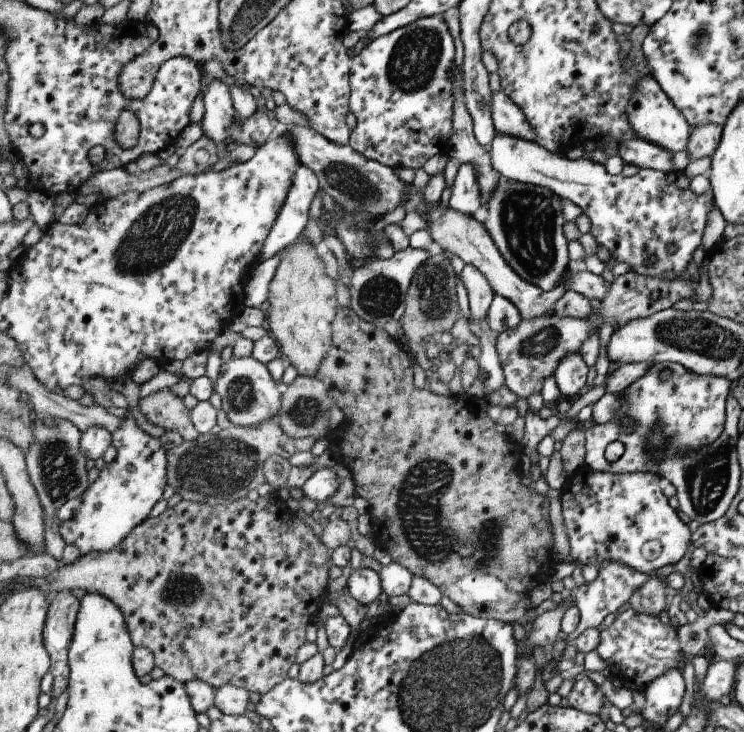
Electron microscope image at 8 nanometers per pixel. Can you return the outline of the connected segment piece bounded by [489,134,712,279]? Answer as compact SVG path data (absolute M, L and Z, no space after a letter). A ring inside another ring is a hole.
M498 134L495 137L495 140L489 145L489 150L492 156L492 161L494 167L509 180L514 180L517 182L527 183L530 185L540 186L544 189L549 189L558 194L562 199L569 203L579 206L583 215L587 216L590 220L590 229L589 233L595 238L597 245L603 246L608 250L608 253L611 257L614 258L614 262L625 262L631 266L633 272L639 273L640 275L647 276L658 276L666 279L672 279L673 277L685 274L687 264L691 262L691 256L693 256L693 250L701 244L701 233L703 226L705 224L705 215L709 212L709 202L712 199L709 190L704 192L702 195L695 195L688 189L689 179L683 174L683 172L661 172L656 171L655 169L638 169L635 174L629 177L623 177L621 175L609 175L602 164L592 162L589 159L568 159L565 157L565 154L559 154L553 151L550 151L548 148L541 146L537 142L526 141L522 138L515 138L511 135ZM669 244L675 244L677 246L677 251L674 254L669 254L667 252L667 246Z

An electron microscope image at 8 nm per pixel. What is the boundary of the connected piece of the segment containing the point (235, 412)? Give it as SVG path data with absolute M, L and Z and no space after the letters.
M234 356L230 361L221 364L216 392L221 396L222 408L233 426L252 427L269 419L275 419L280 411L284 398L284 387L273 378L264 362L255 357Z

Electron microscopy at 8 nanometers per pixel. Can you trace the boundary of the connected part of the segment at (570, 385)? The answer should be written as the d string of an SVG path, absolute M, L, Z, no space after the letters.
M579 351L567 353L561 359L554 375L565 398L574 400L581 394L587 380L587 369L588 366Z

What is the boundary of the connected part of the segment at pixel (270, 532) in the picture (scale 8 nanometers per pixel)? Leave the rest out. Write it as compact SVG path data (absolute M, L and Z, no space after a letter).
M271 494L269 497L258 497L256 501L245 497L236 501L221 502L221 505L217 506L182 499L174 507L166 508L160 515L149 517L145 522L137 525L133 532L112 551L93 551L88 555L80 556L76 563L62 566L44 579L18 577L14 581L40 586L47 594L72 588L82 588L87 592L99 591L121 607L135 647L147 647L152 650L156 658L156 666L164 670L167 675L173 676L182 683L201 679L216 689L232 684L247 689L256 697L268 693L289 678L291 667L296 663L298 653L307 642L307 626L313 622L311 618L315 616L313 613L315 612L315 598L323 598L325 602L329 595L327 584L329 584L329 572L333 565L335 562L332 559L331 550L322 541L322 537L319 538L303 520L299 520L285 505L284 500L281 500L278 495Z

